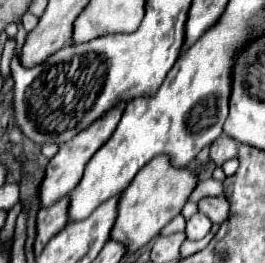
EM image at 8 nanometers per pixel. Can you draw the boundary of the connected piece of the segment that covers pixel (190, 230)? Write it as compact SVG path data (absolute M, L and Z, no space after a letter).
M197 212L193 218L187 220L185 236L187 236L189 240L201 240L209 230L211 230L211 220L209 220L205 214Z

